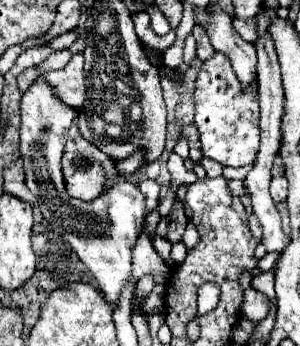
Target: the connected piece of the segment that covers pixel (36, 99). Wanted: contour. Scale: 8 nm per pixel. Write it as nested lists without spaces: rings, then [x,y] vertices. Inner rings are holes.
[[[38,76],[22,94],[20,102],[20,158],[26,172],[26,186],[38,198],[44,220],[72,246],[78,258],[94,274],[106,302],[116,310],[124,286],[132,282],[132,252],[140,232],[144,230],[146,198],[132,182],[118,182],[108,190],[108,194],[102,194],[92,202],[76,200],[66,194],[60,158],[68,138],[68,128],[76,114],[78,108],[64,104],[56,90],[48,86],[46,78]]]

